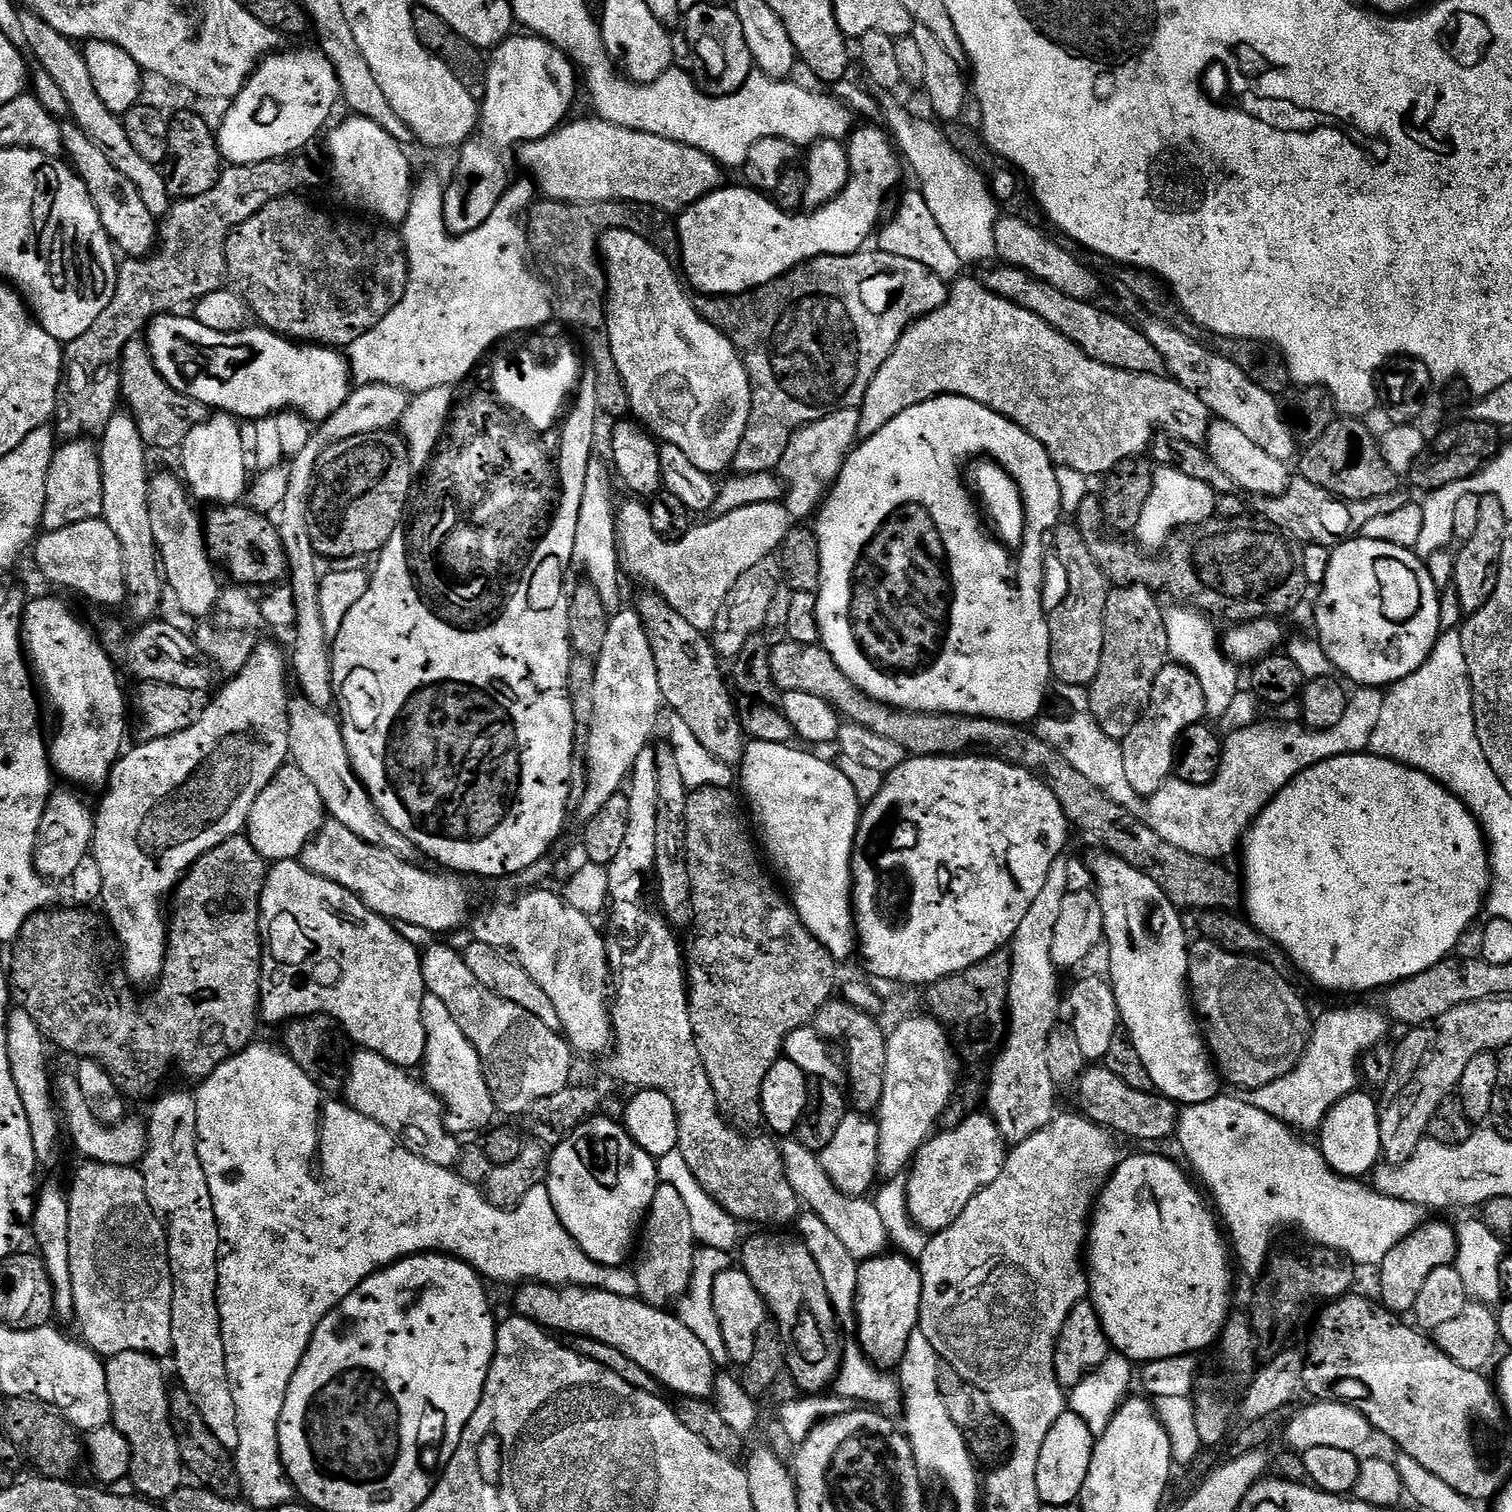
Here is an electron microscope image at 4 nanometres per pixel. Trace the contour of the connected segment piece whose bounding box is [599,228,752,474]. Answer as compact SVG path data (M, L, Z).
M615 228L614 230L610 230L609 232L605 232L603 236L600 237L600 250L599 255L602 257L602 267L606 273L606 285L608 284L608 288L606 287L606 327L608 329L608 347L611 348L612 353L614 354L614 362L616 363L616 371L620 374L620 380L624 383L624 391L626 393L626 404L630 409L631 414L640 424L644 426L652 434L652 436L659 438L665 444L673 444L674 446L678 446L678 450L682 450L682 454L686 454L686 458L690 458L690 462L694 462L694 466L698 466L698 470L702 470L703 472L709 474L717 474L716 472L720 472L724 467L731 465L736 458L736 451L738 450L738 446L742 442L742 438L746 434L746 426L750 422L750 410L752 409L752 383L750 382L750 378L748 377L748 371L746 370L746 366L744 365L743 358L740 357L740 353L736 351L736 347L731 344L728 340L727 335L721 332L719 328L715 328L712 324L706 322L696 313L696 305L694 303L693 297L690 295L687 296L684 293L685 285L682 283L681 277L678 275L676 277L676 272L672 269L673 261L669 259L665 253L659 252L657 248L652 244L648 244L646 242L646 238L638 238L638 234L634 234L630 230L618 230Z

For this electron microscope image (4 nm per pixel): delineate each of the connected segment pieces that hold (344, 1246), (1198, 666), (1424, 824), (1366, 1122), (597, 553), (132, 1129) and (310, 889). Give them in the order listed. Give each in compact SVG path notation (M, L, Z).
M253 1042L248 1045L244 1051L236 1056L228 1057L226 1062L222 1062L222 1066L218 1066L216 1070L210 1073L205 1080L199 1081L198 1087L195 1089L196 1113L198 1114L198 1126L196 1127L196 1145L198 1146L198 1158L202 1162L202 1170L206 1170L206 1178L210 1186L210 1198L214 1198L214 1214L218 1222L218 1230L220 1231L220 1261L218 1262L218 1290L216 1291L216 1301L218 1302L218 1314L220 1315L220 1333L222 1334L222 1342L226 1350L226 1370L228 1371L228 1381L230 1382L230 1390L234 1394L234 1406L238 1416L238 1446L234 1450L234 1463L236 1465L236 1478L240 1481L240 1492L243 1499L251 1504L253 1509L270 1510L274 1506L282 1506L289 1503L293 1499L294 1489L292 1481L288 1478L288 1473L284 1471L284 1460L280 1456L280 1419L282 1418L282 1406L286 1402L286 1390L290 1386L290 1378L294 1378L294 1370L298 1370L298 1366L302 1362L302 1358L306 1354L306 1350L310 1346L310 1338L314 1334L314 1330L318 1330L318 1322L322 1322L322 1318L326 1318L326 1314L330 1314L337 1308L344 1299L348 1297L358 1286L362 1286L362 1282L366 1278L370 1278L376 1272L381 1272L383 1268L389 1268L391 1264L395 1264L398 1260L404 1260L408 1256L414 1256L422 1252L438 1252L446 1256L454 1256L461 1260L464 1264L469 1264L475 1272L480 1273L485 1281L497 1280L500 1284L519 1285L521 1282L535 1282L537 1284L550 1284L553 1286L571 1286L573 1288L597 1288L598 1290L606 1290L610 1294L618 1294L619 1296L635 1297L636 1290L636 1273L627 1267L611 1268L610 1266L602 1266L598 1262L594 1262L589 1258L578 1246L578 1242L574 1242L574 1238L570 1238L570 1234L562 1226L562 1222L558 1218L558 1214L554 1210L554 1206L550 1202L550 1194L548 1193L547 1183L534 1186L534 1190L530 1190L530 1194L526 1194L526 1198L522 1198L522 1202L515 1208L509 1210L506 1208L496 1208L488 1200L487 1195L477 1185L466 1182L457 1172L450 1168L442 1166L434 1166L434 1162L426 1162L426 1158L418 1158L418 1154L410 1154L410 1150L406 1150L406 1146L402 1146L384 1127L378 1122L374 1122L370 1118L366 1118L362 1114L358 1114L353 1108L348 1107L347 1103L336 1102L333 1108L320 1108L320 1100L322 1093L317 1081L311 1080L310 1077L297 1064L292 1061L291 1056L279 1047L271 1048L268 1044L260 1044L261 1042Z
M1170 606L1164 608L1164 625L1166 626L1169 657L1175 661L1175 663L1183 664L1185 668L1190 669L1198 678L1198 682L1202 686L1205 713L1209 717L1215 716L1215 718L1221 718L1229 707L1230 702L1232 702L1236 692L1241 691L1242 672L1240 676L1239 670L1236 669L1239 667L1224 655L1221 641L1218 639L1218 632L1216 636L1216 628L1212 625L1215 623L1213 623L1205 613L1191 606L1172 607L1176 608L1170 608Z
M1357 754L1331 757L1322 761L1320 764L1314 765L1294 777L1260 812L1255 820L1252 821L1251 827L1246 833L1246 839L1242 844L1242 852L1244 848L1244 876L1242 872L1242 888L1246 893L1246 908L1248 904L1247 919L1251 920L1253 926L1262 934L1266 934L1266 938L1274 941L1278 947L1284 951L1288 957L1291 967L1297 968L1304 976L1309 976L1314 983L1320 988L1325 988L1328 992L1372 992L1375 988L1379 990L1387 989L1393 984L1398 984L1402 980L1408 980L1412 976L1422 974L1426 970L1430 970L1434 965L1441 964L1443 960L1449 959L1453 955L1452 952L1456 948L1456 943L1464 936L1464 931L1471 926L1476 920L1476 915L1482 912L1486 904L1486 897L1490 887L1490 869L1489 869L1489 849L1486 847L1486 837L1481 824L1472 815L1471 809L1464 804L1451 789L1445 787L1434 777L1427 776L1424 772L1420 772L1416 768L1408 767L1400 764L1396 760L1389 760L1386 757L1375 756L1373 754Z
M1363 1090L1352 1092L1342 1098L1324 1115L1318 1129L1318 1147L1324 1161L1345 1178L1364 1178L1381 1163L1380 1151L1380 1114L1375 1095L1367 1096Z
M593 458L586 466L586 486L582 490L582 510L578 510L578 530L574 538L574 560L578 565L584 567L587 583L593 584L602 598L602 602L610 610L621 607L620 604L620 568L622 572L622 557L618 551L618 537L616 535L616 513L617 509L612 508L612 480L614 472L607 459L599 460Z
M68 1074L55 1081L55 1091L58 1093L58 1111L62 1117L62 1128L72 1139L72 1144L84 1155L85 1161L93 1164L109 1164L110 1166L126 1166L131 1168L139 1165L148 1149L148 1126L143 1119L131 1120L125 1118L119 1124L107 1125L98 1122L94 1114L90 1114L90 1106L82 1089L78 1087L75 1075Z
M299 859L275 861L268 869L268 876L264 880L264 893L260 899L260 1011L263 1019L268 1019L272 1024L281 1023L280 1025L296 1020L299 1016L322 1016L329 1021L337 1020L344 1027L345 1034L363 1051L382 1054L386 1062L394 1062L394 1066L399 1068L423 1065L426 1030L422 1026L422 998L426 989L420 965L421 953L418 948L416 952L415 946L399 931L403 932L393 921L385 920L377 912L369 910L350 890L306 870Z

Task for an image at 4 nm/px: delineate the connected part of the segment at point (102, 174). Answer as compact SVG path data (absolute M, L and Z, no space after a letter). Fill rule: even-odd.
M71 122L60 125L60 134L64 143L63 155L73 172L80 177L86 186L94 206L98 210L98 218L106 230L108 237L114 241L115 247L125 257L143 258L153 251L158 244L158 220L146 210L146 202L142 202L142 194L125 178L121 172L110 166L110 161L98 146L80 127ZM121 248L121 249L120 249Z

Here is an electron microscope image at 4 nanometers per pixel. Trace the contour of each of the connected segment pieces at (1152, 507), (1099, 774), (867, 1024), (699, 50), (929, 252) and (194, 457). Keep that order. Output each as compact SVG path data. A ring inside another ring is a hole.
M1160 468L1152 477L1152 493L1150 498L1146 498L1146 506L1138 518L1134 536L1145 544L1145 549L1159 550L1173 536L1176 529L1195 526L1213 519L1216 516L1217 495L1210 486L1206 486L1206 482L1198 482L1176 468Z
M1081 710L1073 716L1048 715L1041 715L1035 721L1036 736L1042 738L1042 742L1054 746L1054 750L1058 750L1058 754L1062 754L1062 758L1066 758L1066 762L1070 762L1070 766L1074 766L1074 770L1082 774L1082 778L1090 778L1090 782L1094 782L1094 786L1098 786L1102 794L1106 794L1124 808L1131 809L1132 803L1137 803L1138 797L1130 782L1126 782L1126 770L1122 770L1121 741L1111 740L1087 711Z
M833 998L820 1007L814 1021L814 1027L819 1036L833 1045L836 1043L844 1047L843 1059L846 1061L846 1084L848 1080L850 1104L855 1111L865 1114L875 1113L879 1109L882 1102L882 1086L886 1082L888 1037L885 1029L880 1029L876 1018L873 1013L864 1012L843 998Z
M696 4L689 12L687 9L683 24L684 36L700 63L700 73L695 73L694 79L700 85L701 92L710 96L734 94L754 71L750 49L734 8L723 8L720 4Z
M920 190L906 193L899 202L890 224L886 224L881 227L878 234L878 240L880 236L879 251L920 262L932 273L938 274L945 282L955 281L961 275L960 270L963 270L964 264L942 233L942 228L938 226Z
M212 414L205 419L203 424L194 426L190 434L186 434L183 444L178 449L180 464L184 467L183 479L190 489L191 495L197 501L209 500L209 505L223 506L243 501L246 496L246 489L250 484L248 468L244 465L244 436L240 433L237 417L227 414Z

